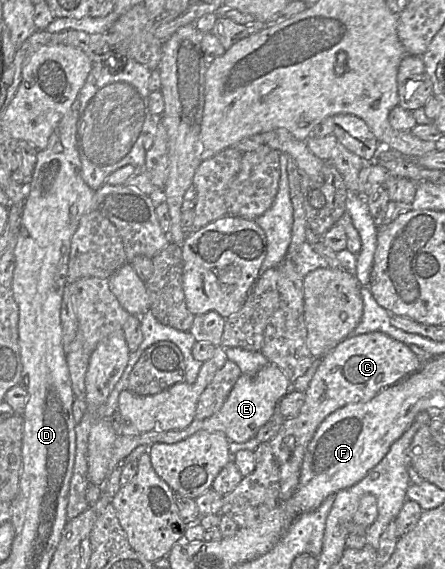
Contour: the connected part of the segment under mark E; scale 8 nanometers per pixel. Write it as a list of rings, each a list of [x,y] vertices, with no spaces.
[[[268,363],[255,375],[241,374],[222,408],[209,418],[203,420],[195,419],[183,430],[148,431],[135,436],[118,435],[114,443],[112,459],[109,463],[109,474],[140,445],[150,446],[155,443],[176,443],[201,430],[221,432],[230,441],[244,443],[255,437],[258,430],[270,419],[276,409],[278,409],[279,401],[290,390],[290,380],[279,367],[272,363]]]

